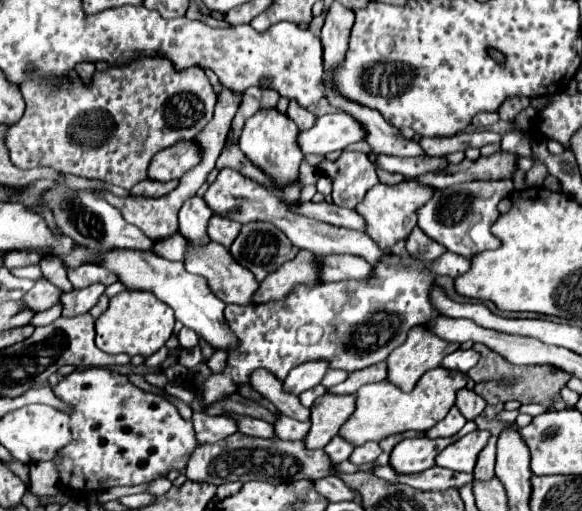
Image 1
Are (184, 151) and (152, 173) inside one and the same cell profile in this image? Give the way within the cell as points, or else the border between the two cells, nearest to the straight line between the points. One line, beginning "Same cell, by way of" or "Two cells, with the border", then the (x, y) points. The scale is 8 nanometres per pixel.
Same cell, by way of (154, 168)

